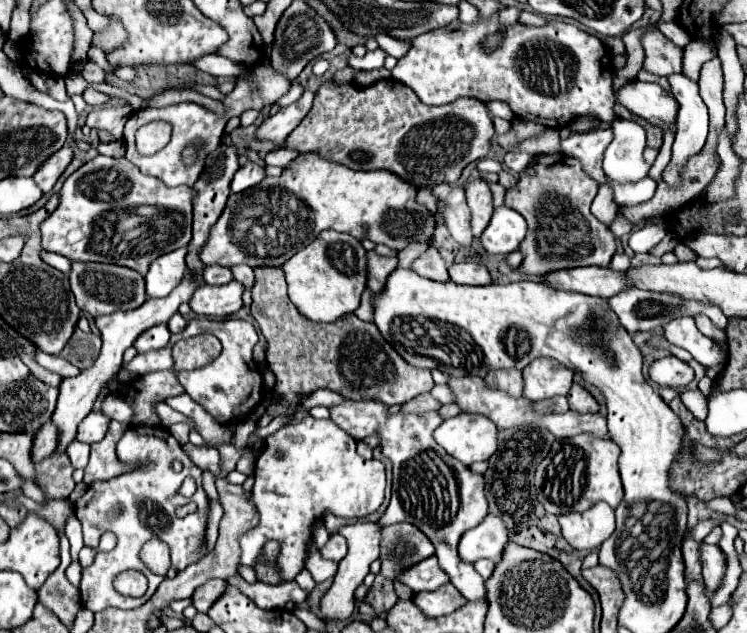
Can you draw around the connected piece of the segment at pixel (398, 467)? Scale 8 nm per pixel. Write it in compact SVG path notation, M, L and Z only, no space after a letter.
M345 400L341 406L331 408L331 420L351 435L362 440L374 433L381 434L383 454L393 462L393 496L381 516L381 524L409 522L415 524L435 546L441 570L449 576L455 588L467 600L485 598L485 580L457 554L459 534L479 524L487 516L487 500L483 494L483 476L473 474L459 460L451 458L435 440L433 430L443 422L437 412L427 414L387 414L387 406L377 400Z

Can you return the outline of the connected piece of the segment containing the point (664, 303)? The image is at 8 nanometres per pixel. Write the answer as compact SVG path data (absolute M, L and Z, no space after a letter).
M629 288L629 290L623 290L615 296L611 296L609 300L609 308L617 314L621 326L629 332L629 334L635 334L637 330L643 330L643 332L651 332L655 330L657 326L665 326L669 324L673 318L677 316L695 316L695 314L705 314L711 318L711 322L719 328L719 330L725 330L727 328L727 318L725 314L717 308L717 306L703 306L701 302L687 302L683 298L675 298L671 294L655 294L655 292L647 292L647 290L639 290L639 288Z

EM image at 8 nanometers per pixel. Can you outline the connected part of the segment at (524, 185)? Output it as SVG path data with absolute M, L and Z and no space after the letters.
M541 154L541 156L535 156L529 166L535 170L535 176L527 178L525 174L521 174L519 186L515 190L507 190L507 196L505 196L505 206L511 206L513 210L517 210L527 220L527 226L529 226L527 236L519 246L521 254L525 256L521 264L521 272L543 276L545 272L551 272L551 270L563 270L563 268L575 268L575 266L593 266L593 264L603 268L609 266L615 254L615 234L591 214L591 202L597 194L599 184L585 174L579 160L571 160L565 154L551 154L551 156Z

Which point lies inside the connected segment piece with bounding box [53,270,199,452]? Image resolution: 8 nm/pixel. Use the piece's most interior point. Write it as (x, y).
(76, 395)

